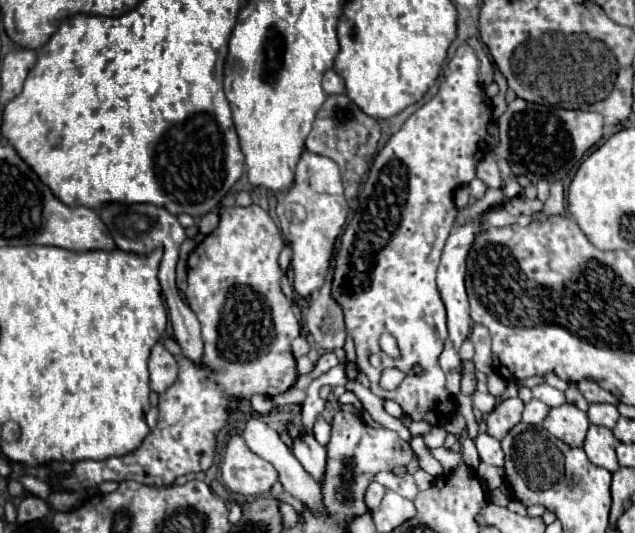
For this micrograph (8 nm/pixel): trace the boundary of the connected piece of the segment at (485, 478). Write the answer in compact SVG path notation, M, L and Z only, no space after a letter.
M480 462L476 473L478 478L485 483L485 486L489 491L491 489L497 489L499 485L503 485L503 467L491 467L491 465L486 465L484 462Z

